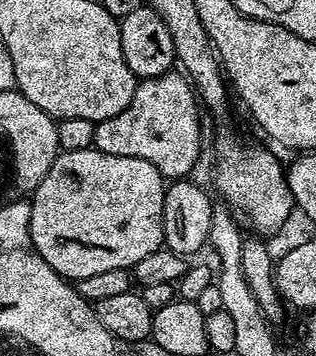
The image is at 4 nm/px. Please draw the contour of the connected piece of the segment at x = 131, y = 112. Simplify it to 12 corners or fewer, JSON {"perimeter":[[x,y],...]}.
{"perimeter":[[179,70],[141,79],[95,150],[165,180],[200,159],[196,92]]}

